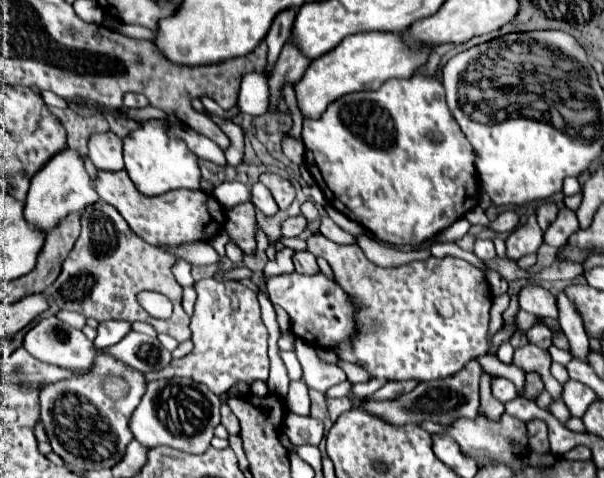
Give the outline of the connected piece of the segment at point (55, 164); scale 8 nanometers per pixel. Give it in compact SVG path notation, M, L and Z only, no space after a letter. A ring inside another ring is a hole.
M63 148L33 176L25 202L25 218L47 232L49 228L55 228L55 224L59 224L69 212L83 210L95 202L99 202L99 194L95 192L91 178L85 172L81 154L73 148Z

